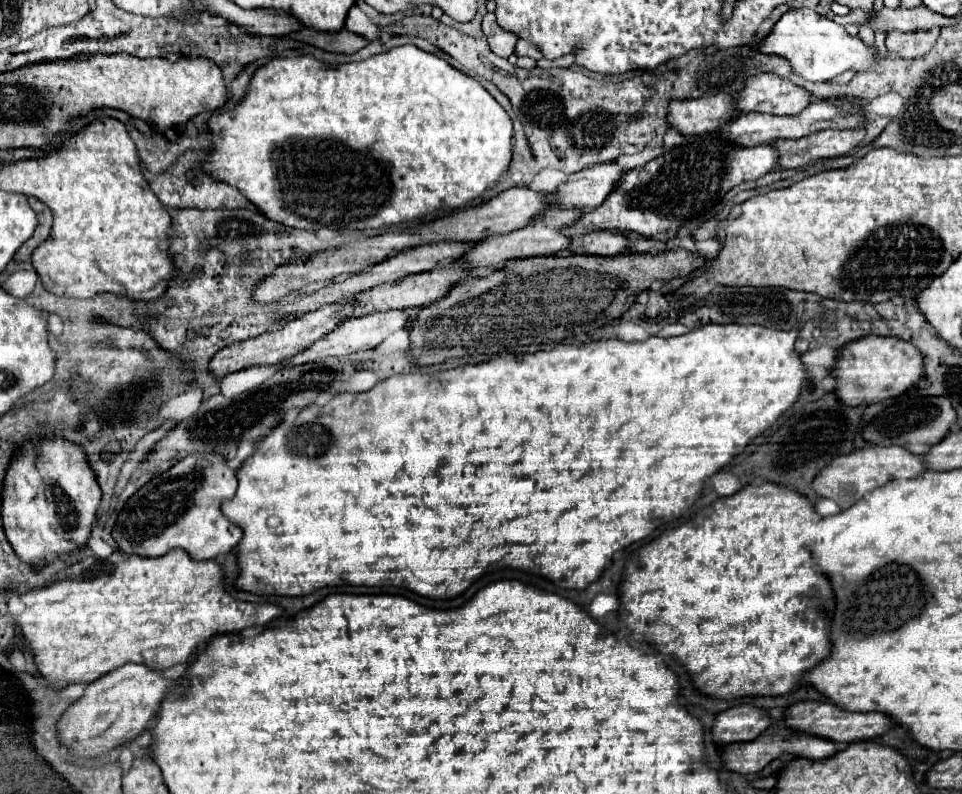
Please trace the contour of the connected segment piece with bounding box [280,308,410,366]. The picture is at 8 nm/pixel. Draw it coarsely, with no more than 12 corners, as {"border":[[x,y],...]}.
{"border":[[410,308],[350,318],[302,354],[304,364],[376,348],[406,328]]}

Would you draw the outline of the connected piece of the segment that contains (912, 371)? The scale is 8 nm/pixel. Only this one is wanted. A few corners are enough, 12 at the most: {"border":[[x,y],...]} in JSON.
{"border":[[894,336],[840,348],[832,370],[848,406],[904,394],[924,376],[920,350]]}

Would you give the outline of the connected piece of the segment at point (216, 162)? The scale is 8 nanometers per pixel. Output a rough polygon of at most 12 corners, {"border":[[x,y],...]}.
{"border":[[414,44],[274,58],[204,168],[302,230],[466,208],[512,120]]}

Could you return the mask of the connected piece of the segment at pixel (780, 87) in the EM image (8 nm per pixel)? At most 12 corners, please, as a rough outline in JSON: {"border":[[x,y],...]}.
{"border":[[756,74],[738,110],[798,114],[812,94],[776,74]]}

